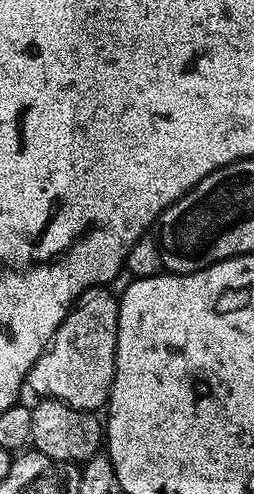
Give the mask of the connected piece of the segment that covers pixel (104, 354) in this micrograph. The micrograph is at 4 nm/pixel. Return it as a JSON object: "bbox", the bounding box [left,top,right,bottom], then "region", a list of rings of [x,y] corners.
{"bbox":[25,286,119,412],"region":[[[94,286],[89,288],[77,299],[71,311],[65,316],[65,320],[57,328],[57,332],[51,337],[51,343],[47,345],[43,355],[33,364],[33,368],[27,374],[25,383],[28,391],[39,394],[40,399],[55,398],[58,402],[69,404],[78,410],[92,412],[106,407],[107,397],[111,394],[111,385],[115,375],[115,357],[117,356],[117,316],[119,315],[119,300],[113,293],[110,294],[107,286]]]}

